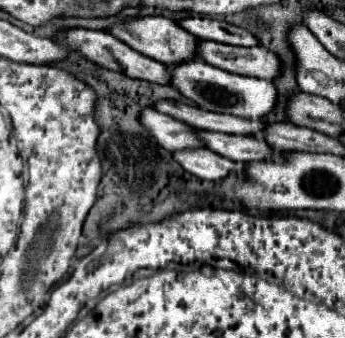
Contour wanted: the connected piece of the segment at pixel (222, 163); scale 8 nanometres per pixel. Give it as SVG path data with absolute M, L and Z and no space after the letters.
M207 148L201 150L181 150L173 152L173 158L191 174L195 174L201 180L221 180L227 176L227 172L235 172L239 168L237 162L227 160L225 156L219 156Z

